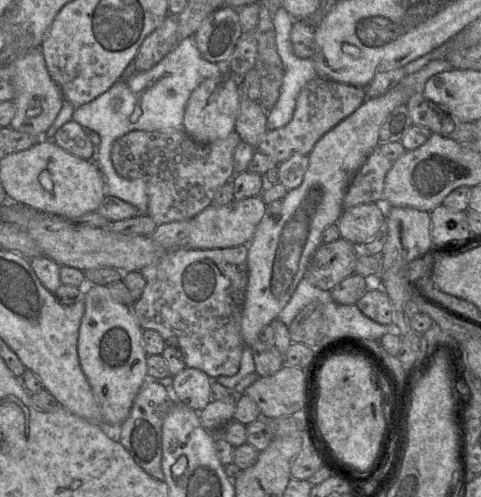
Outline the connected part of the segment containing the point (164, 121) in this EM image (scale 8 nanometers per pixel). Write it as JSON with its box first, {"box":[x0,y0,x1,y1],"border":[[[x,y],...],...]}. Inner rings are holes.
{"box":[72,36,224,215],"border":[[[194,36],[176,45],[158,64],[145,72],[136,72],[127,80],[118,80],[108,91],[93,101],[74,110],[72,119],[84,129],[89,128],[100,136],[94,161],[106,181],[107,195],[135,206],[140,215],[147,214],[148,193],[141,179],[127,179],[115,170],[111,152],[114,142],[132,131],[176,130],[183,127],[186,104],[194,89],[205,79],[219,75],[224,65],[204,59]]]}

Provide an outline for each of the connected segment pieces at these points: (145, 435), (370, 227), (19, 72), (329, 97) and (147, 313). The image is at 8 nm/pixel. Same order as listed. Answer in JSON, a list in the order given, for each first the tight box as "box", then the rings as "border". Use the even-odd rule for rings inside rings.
[{"box":[114,378,177,481],"border":[[[146,378],[133,400],[127,418],[114,430],[116,439],[133,460],[147,474],[160,481],[164,480],[164,474],[161,469],[162,424],[164,417],[175,401],[177,400],[170,389],[165,388],[155,379]]]},{"box":[337,203,386,246],"border":[[[363,203],[345,209],[337,224],[340,238],[363,246],[385,227],[386,218],[376,203]]]},{"box":[9,48,64,139],"border":[[[34,48],[9,63],[14,70],[16,113],[10,128],[36,137],[47,139],[47,132],[56,120],[64,103],[58,85],[51,78],[40,48]]]},{"box":[255,77,366,164],"border":[[[317,77],[298,94],[292,120],[282,128],[267,130],[255,151],[269,156],[277,164],[294,154],[308,155],[323,135],[354,113],[366,99],[366,91],[362,87]]]},{"box":[132,245,248,380],"border":[[[248,245],[202,250],[179,247],[167,251],[159,260],[139,271],[146,285],[132,311],[140,326],[143,330],[157,331],[166,345],[179,349],[186,367],[199,369],[212,380],[236,374],[245,348],[241,317],[248,284],[247,259]]]}]

